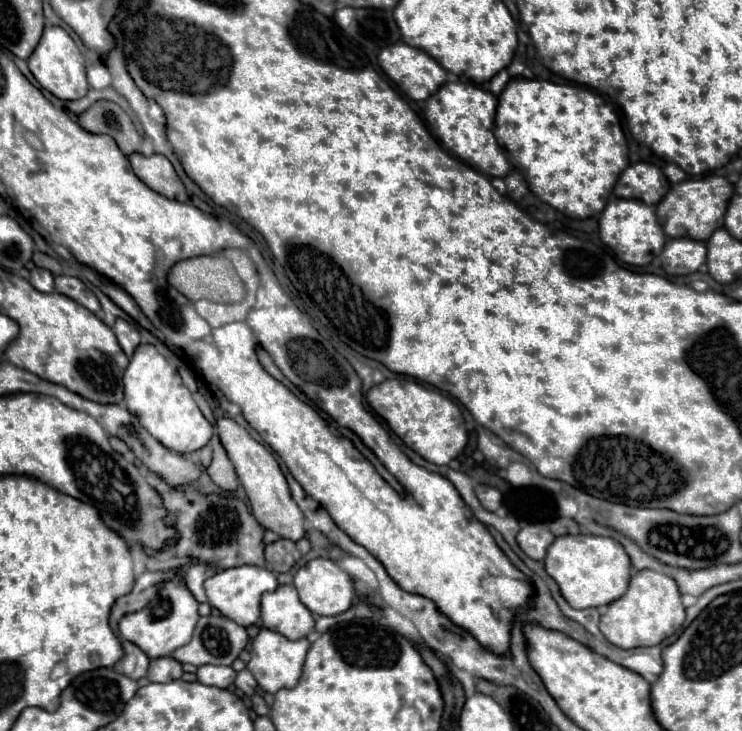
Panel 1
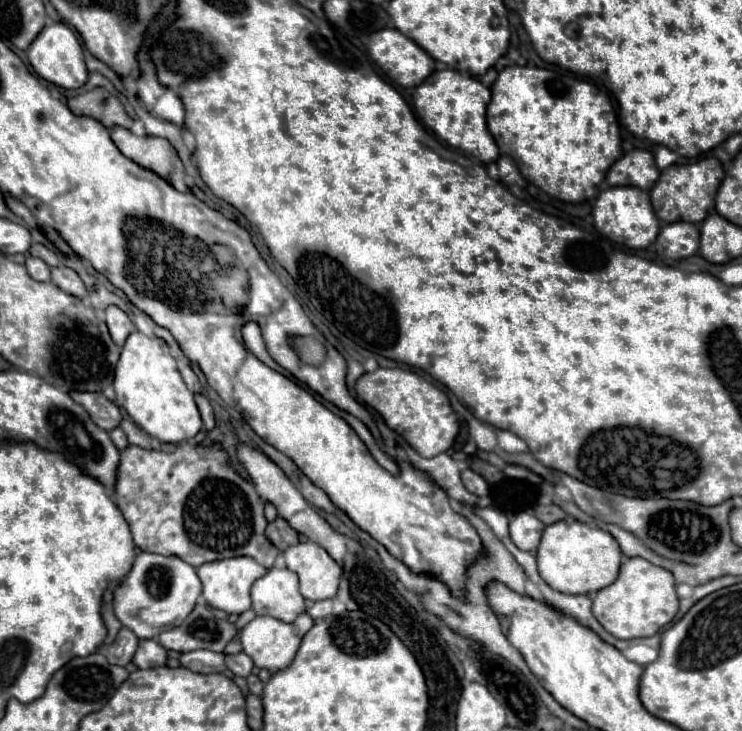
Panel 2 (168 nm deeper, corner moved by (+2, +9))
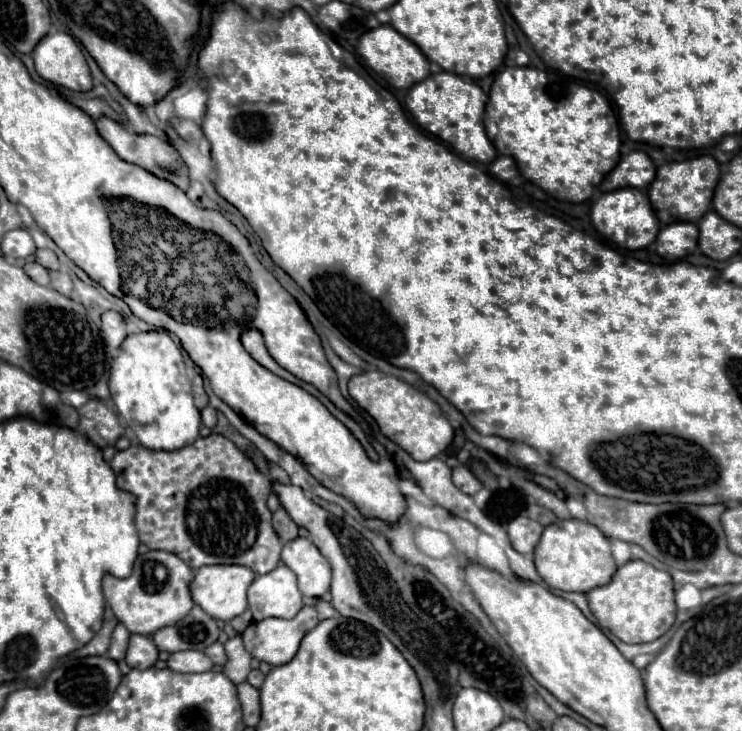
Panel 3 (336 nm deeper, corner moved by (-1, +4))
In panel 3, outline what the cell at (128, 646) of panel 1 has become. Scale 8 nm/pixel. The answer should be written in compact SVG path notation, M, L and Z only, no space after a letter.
M117 624L115 630L113 630L113 636L111 636L111 646L109 646L107 656L113 658L113 660L121 660L121 658L125 658L125 650L127 650L129 636L131 636L129 630L125 630L125 626Z

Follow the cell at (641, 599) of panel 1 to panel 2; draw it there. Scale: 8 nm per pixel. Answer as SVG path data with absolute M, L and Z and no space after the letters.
M632 557L622 563L618 579L596 593L592 601L592 613L600 625L618 639L652 637L678 613L674 575L642 557Z

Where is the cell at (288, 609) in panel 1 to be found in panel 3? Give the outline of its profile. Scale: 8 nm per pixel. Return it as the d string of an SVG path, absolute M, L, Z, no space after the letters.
M277 566L269 574L257 576L249 590L249 610L259 622L261 618L293 618L303 608L303 596L297 588L297 576L287 566Z

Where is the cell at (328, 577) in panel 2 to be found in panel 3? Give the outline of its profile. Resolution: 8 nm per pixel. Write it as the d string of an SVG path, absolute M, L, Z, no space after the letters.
M297 536L293 542L287 542L283 546L281 560L295 572L303 596L321 598L329 590L331 582L329 562L321 556L317 546L313 546L309 538Z

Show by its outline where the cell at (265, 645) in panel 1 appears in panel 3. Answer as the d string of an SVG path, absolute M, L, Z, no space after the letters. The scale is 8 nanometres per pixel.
M303 606L299 610L299 614L291 620L283 620L283 618L265 618L261 622L251 622L247 626L247 630L241 634L247 652L261 660L261 662L269 662L271 666L281 666L285 662L289 662L293 658L293 654L297 652L297 646L301 642L301 638L313 630L313 626L317 626L319 618L317 618L317 610L315 606Z

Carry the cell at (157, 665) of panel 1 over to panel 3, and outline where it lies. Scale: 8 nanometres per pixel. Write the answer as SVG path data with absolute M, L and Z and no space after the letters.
M133 634L129 638L129 646L125 652L125 662L129 668L151 668L157 662L157 648L153 646L153 642L147 636L141 634Z

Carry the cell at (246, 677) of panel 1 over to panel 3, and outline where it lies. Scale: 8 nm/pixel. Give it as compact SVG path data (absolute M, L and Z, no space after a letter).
M215 642L213 646L207 646L203 652L205 652L209 658L213 658L213 664L223 666L223 664L227 662L227 656L225 656L225 650L223 650L223 644L219 644L219 642Z

